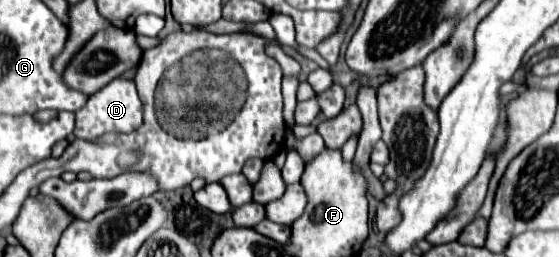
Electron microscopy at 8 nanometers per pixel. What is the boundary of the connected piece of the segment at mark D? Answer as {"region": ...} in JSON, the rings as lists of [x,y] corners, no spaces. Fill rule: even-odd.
{"region":[[[118,77],[118,79],[110,81],[98,93],[90,95],[88,105],[84,105],[84,109],[76,111],[74,135],[80,137],[80,139],[96,139],[106,131],[130,133],[130,131],[138,129],[138,125],[142,125],[142,121],[144,121],[144,107],[142,107],[142,101],[140,101],[138,93],[136,93],[134,81]]]}

